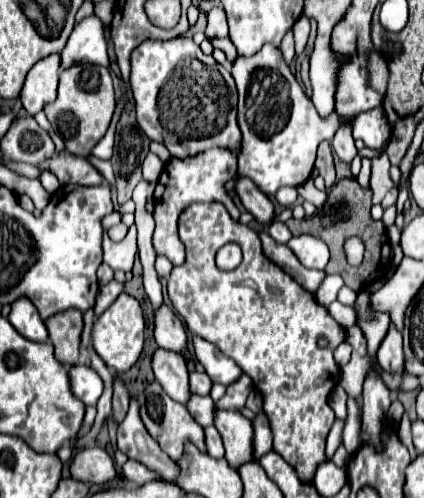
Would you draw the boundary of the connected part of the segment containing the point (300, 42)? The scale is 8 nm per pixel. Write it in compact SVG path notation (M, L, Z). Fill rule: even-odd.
M302 14L302 16L298 18L298 22L294 24L294 40L296 40L296 54L298 54L298 56L304 52L308 34L310 34L310 20L308 20L308 16Z

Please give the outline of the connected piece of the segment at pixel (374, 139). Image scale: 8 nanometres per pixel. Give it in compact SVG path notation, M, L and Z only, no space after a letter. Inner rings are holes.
M380 106L358 114L350 122L350 128L352 128L352 136L356 140L362 140L372 150L382 150L390 138L390 126Z

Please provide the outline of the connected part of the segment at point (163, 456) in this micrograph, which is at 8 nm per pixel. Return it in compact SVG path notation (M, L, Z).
M136 398L130 400L130 410L126 418L118 426L118 450L122 450L128 458L142 462L146 468L154 470L162 480L174 482L178 474L178 464L170 460L166 452L150 438L148 430L142 426L140 418L140 402Z

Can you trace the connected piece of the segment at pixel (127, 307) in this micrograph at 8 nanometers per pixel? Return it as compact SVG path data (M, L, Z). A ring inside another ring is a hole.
M122 292L116 298L116 302L96 320L92 344L108 368L112 368L120 374L130 370L136 364L136 360L142 352L142 346L144 346L144 314L142 314L140 302L132 296L128 296L126 292Z

